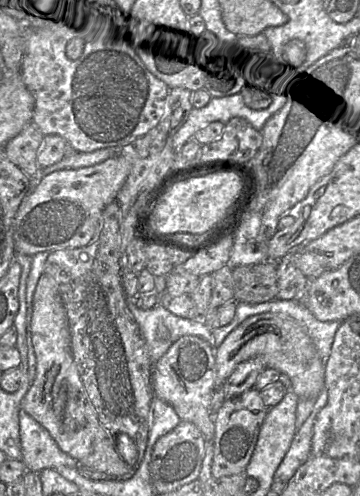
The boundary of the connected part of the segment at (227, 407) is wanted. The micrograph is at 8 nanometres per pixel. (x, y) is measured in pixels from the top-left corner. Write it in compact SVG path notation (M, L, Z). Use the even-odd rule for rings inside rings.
M255 388L236 398L225 400L217 415L213 418L215 434L212 475L216 480L225 476L245 473L267 411L260 392Z

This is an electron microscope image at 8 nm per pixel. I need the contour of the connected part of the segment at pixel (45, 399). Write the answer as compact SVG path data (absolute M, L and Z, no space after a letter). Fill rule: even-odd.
M44 272L40 276L34 292L31 330L36 356L36 376L22 398L20 407L47 429L59 448L77 462L95 471L114 476L122 476L128 474L131 470L135 470L136 468L133 467L136 460L124 461L119 452L118 443L114 441L112 434L100 422L97 412L85 391L71 353L70 330L65 308L56 282Z

